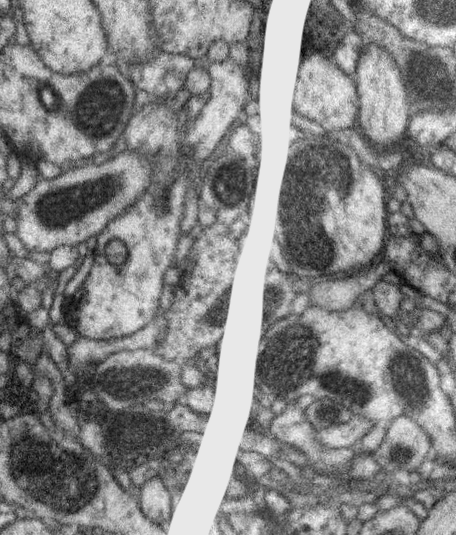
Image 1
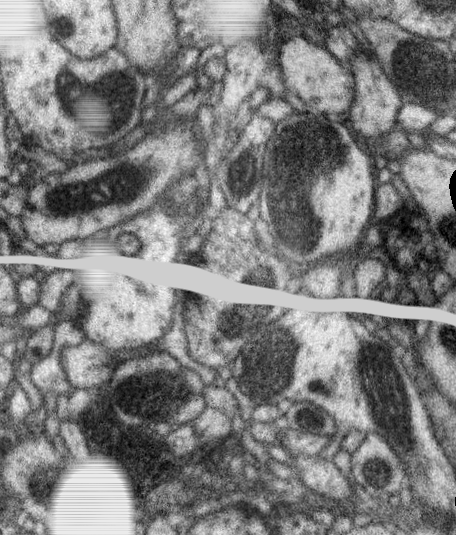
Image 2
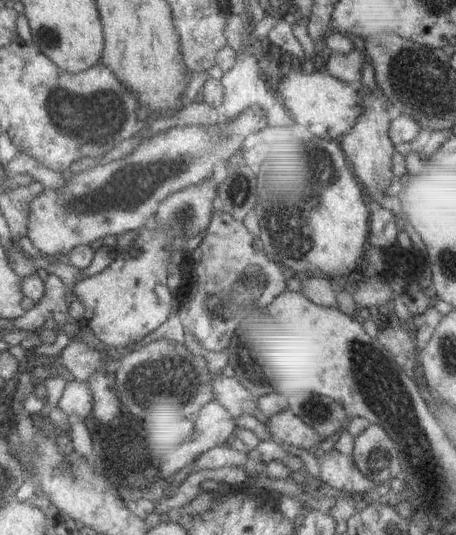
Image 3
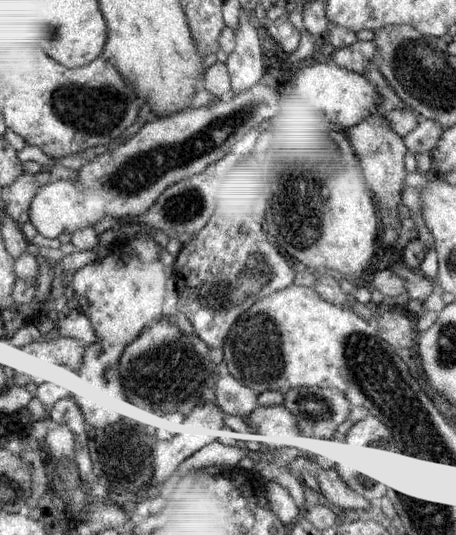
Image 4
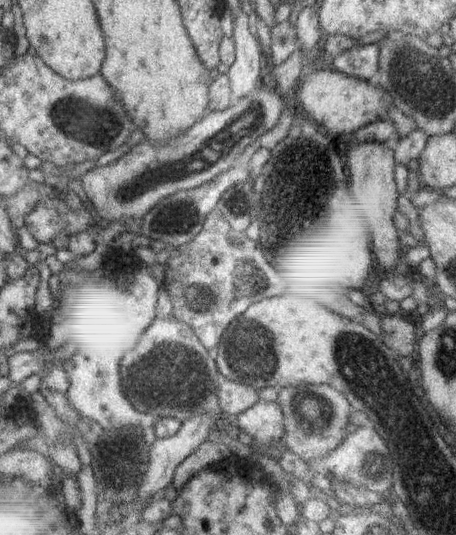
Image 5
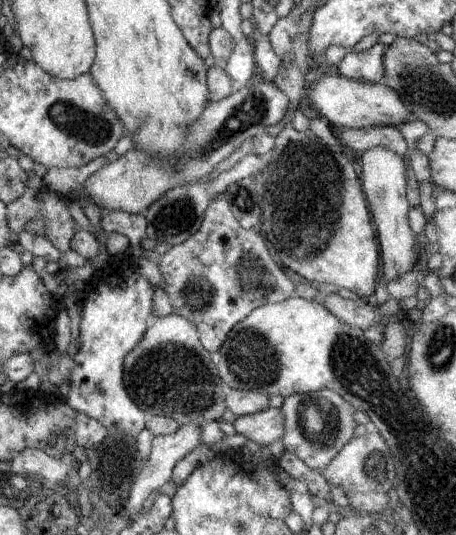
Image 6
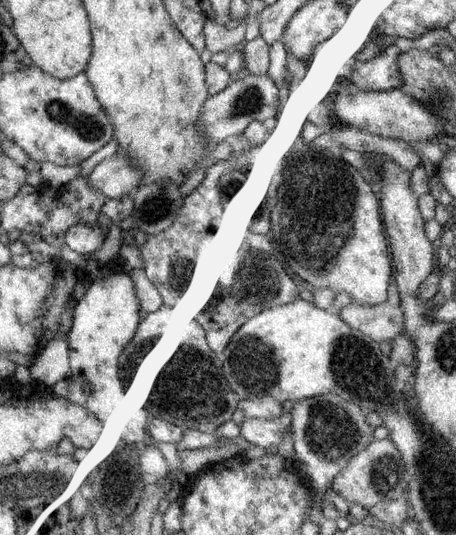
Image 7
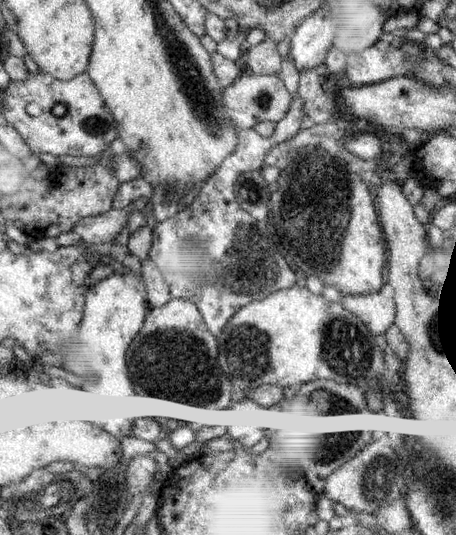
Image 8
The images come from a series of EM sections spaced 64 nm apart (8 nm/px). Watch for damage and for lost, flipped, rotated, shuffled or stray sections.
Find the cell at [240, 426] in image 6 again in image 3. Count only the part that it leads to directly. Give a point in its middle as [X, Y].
[287, 429]

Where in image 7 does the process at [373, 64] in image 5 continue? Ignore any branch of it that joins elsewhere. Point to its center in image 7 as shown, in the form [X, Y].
[383, 73]

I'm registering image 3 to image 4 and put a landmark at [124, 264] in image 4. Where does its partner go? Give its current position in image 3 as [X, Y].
[125, 275]

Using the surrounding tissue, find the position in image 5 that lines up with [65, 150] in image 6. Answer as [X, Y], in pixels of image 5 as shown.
[68, 149]

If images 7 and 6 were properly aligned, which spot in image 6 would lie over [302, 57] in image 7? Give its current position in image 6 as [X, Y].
[312, 64]

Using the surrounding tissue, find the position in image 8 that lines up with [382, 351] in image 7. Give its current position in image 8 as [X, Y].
[375, 336]

